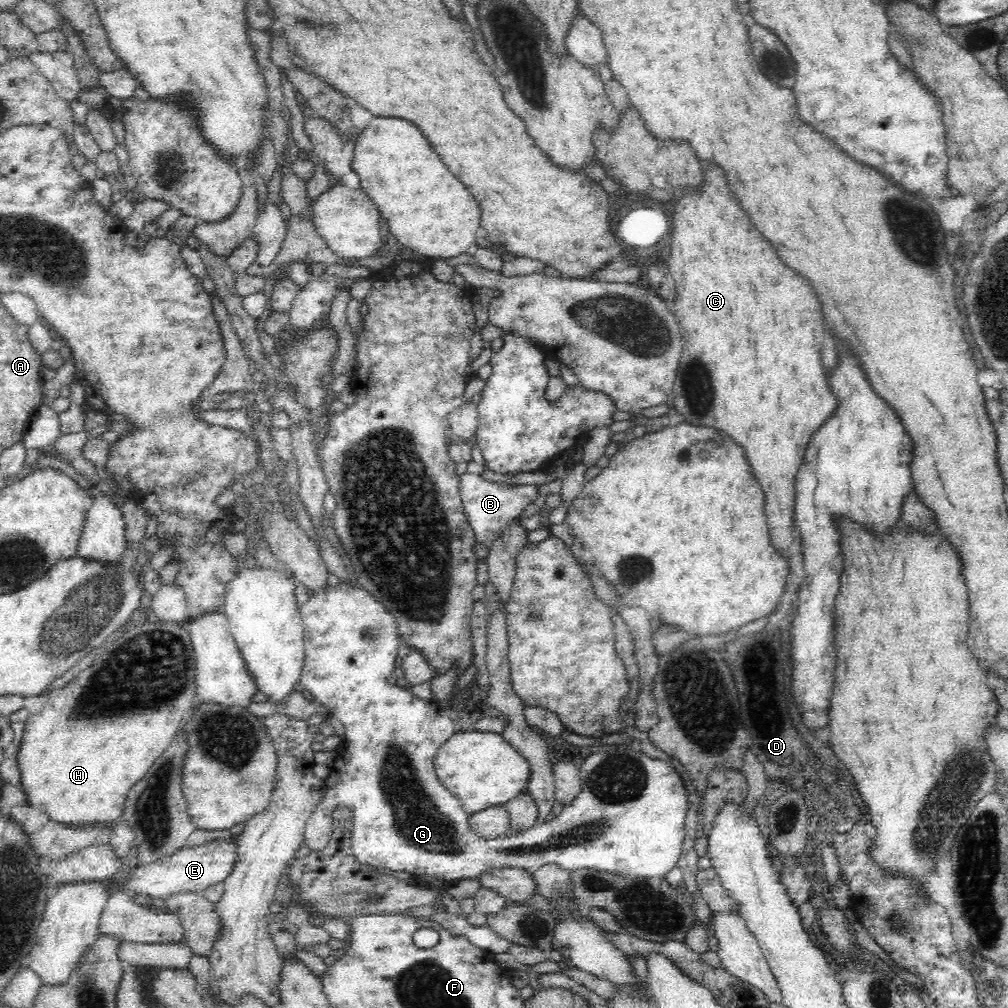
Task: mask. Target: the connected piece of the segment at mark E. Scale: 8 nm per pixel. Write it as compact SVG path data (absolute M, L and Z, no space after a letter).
M214 839L204 844L182 847L170 856L164 856L144 866L133 866L132 872L122 889L132 894L142 894L154 900L165 900L167 896L182 891L202 893L218 882L224 882L235 870L238 858L238 841L234 839Z

